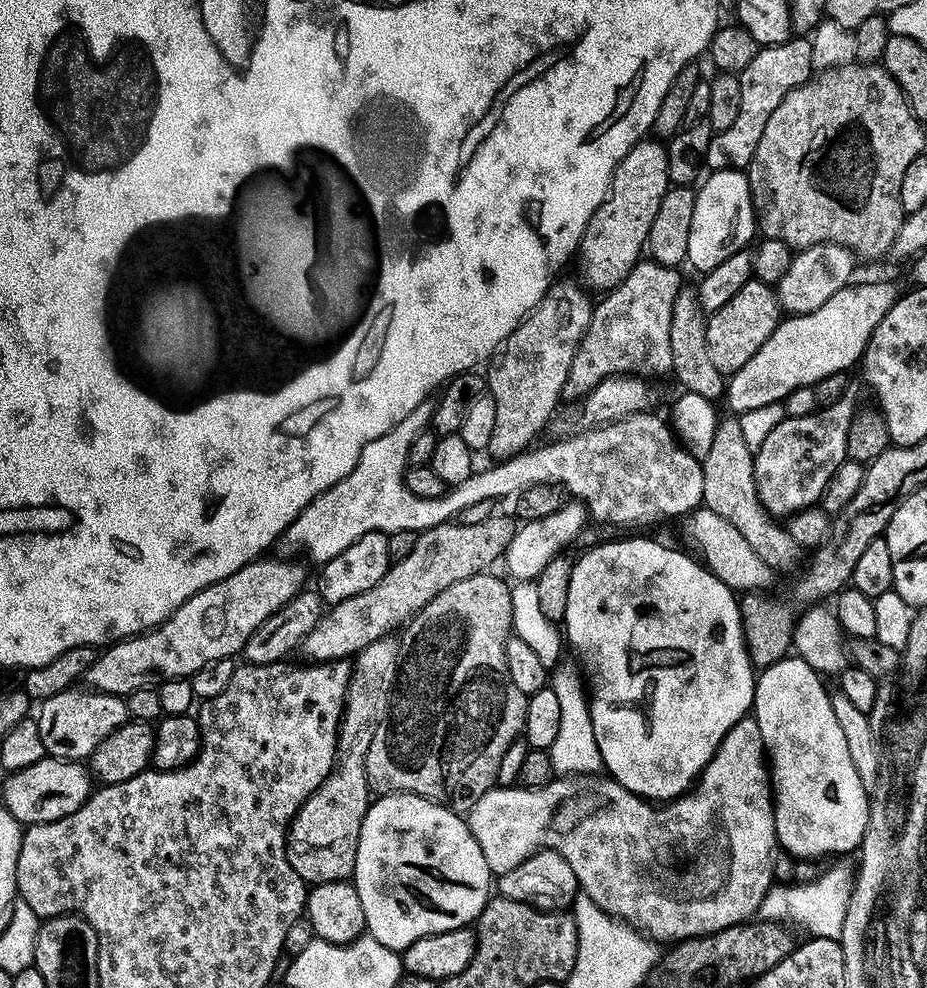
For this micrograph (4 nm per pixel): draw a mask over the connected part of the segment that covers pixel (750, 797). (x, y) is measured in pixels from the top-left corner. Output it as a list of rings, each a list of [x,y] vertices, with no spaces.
[[[755,718],[739,720],[733,728],[722,738],[714,758],[710,758],[708,765],[704,767],[704,773],[700,779],[692,785],[691,789],[679,796],[677,800],[669,800],[664,803],[649,802],[640,796],[635,796],[626,786],[622,786],[604,774],[577,775],[575,778],[552,778],[549,784],[541,788],[520,788],[521,786],[499,787],[493,786],[466,814],[468,829],[474,834],[478,846],[482,846],[482,858],[486,858],[486,866],[497,877],[514,870],[514,866],[521,864],[527,856],[532,856],[542,848],[550,848],[552,851],[562,854],[566,862],[570,862],[570,870],[574,870],[574,878],[579,891],[589,896],[594,903],[606,914],[615,916],[618,920],[632,925],[638,932],[657,941],[670,940],[679,942],[692,937],[709,936],[713,932],[725,931],[727,927],[751,921],[759,913],[762,902],[768,891],[774,887],[773,861],[778,855],[778,841],[776,839],[776,805],[772,794],[772,781],[770,768],[766,763],[764,739],[758,730],[758,722]]]

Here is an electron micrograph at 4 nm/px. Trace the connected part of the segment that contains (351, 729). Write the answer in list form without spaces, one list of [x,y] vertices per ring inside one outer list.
[[[392,638],[374,642],[355,661],[344,715],[340,717],[340,734],[336,738],[336,766],[317,792],[297,810],[288,826],[286,858],[294,874],[309,886],[353,879],[358,838],[370,803],[366,754],[374,734],[388,718],[388,698],[396,683],[397,671],[398,655]]]

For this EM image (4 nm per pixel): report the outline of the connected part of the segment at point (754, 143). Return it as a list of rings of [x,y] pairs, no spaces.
[[[793,38],[778,46],[761,47],[754,54],[750,66],[739,72],[742,86],[742,102],[730,130],[722,130],[713,135],[709,148],[706,149],[705,165],[713,172],[722,170],[747,169],[754,158],[754,150],[758,150],[758,142],[766,130],[766,122],[770,122],[770,114],[778,110],[778,102],[790,94],[798,86],[807,84],[813,79],[814,69],[810,58],[811,39]]]

